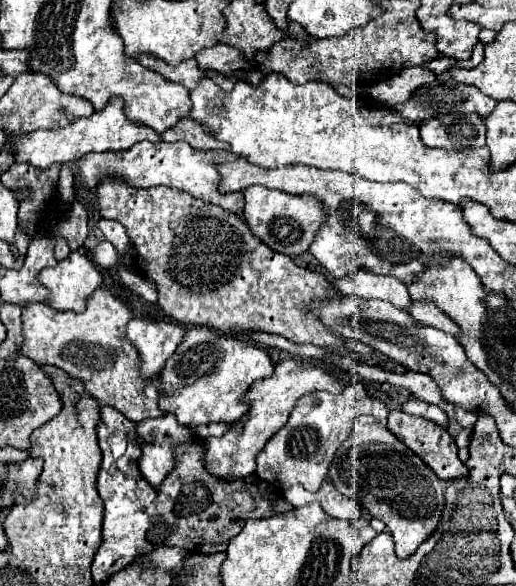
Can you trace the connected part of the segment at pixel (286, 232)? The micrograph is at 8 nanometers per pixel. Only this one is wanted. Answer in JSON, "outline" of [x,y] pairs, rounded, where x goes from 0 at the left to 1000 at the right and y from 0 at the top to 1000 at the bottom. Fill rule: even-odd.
{"outline":[[[488,316],[473,326],[473,374],[481,387],[523,425],[550,435],[581,435],[597,428],[616,398],[616,387],[628,381],[628,370],[624,346],[601,333],[558,333],[504,316]]]}

